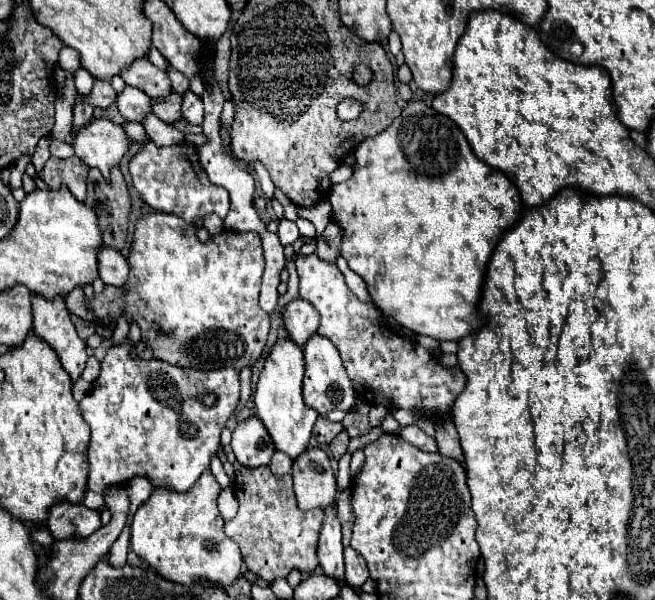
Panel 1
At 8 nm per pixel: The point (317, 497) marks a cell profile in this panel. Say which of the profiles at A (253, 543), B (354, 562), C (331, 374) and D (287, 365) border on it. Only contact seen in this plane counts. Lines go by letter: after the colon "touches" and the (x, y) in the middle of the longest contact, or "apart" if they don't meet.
A: touches (296, 499)
B: apart
C: apart
D: touches (300, 453)

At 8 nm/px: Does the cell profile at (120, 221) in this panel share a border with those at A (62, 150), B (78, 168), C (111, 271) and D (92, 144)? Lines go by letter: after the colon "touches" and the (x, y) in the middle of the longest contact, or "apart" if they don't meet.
A: apart
B: touches (86, 186)
C: touches (111, 247)
D: touches (101, 172)

